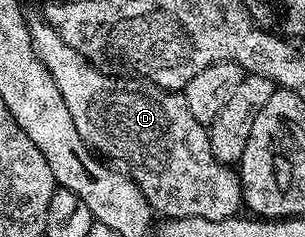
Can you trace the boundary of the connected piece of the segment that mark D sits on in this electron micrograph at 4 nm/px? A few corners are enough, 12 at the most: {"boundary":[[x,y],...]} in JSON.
{"boundary":[[29,26],[92,151],[167,219],[244,202],[182,94],[120,81]]}

